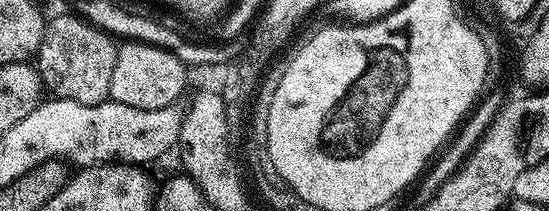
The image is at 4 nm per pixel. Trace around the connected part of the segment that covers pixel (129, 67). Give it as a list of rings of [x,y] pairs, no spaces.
[[[123,42],[118,45],[117,63],[113,66],[113,82],[109,82],[110,99],[125,106],[137,106],[137,110],[161,110],[170,108],[187,86],[188,65],[173,55],[166,48],[156,48],[154,44],[142,42]]]

